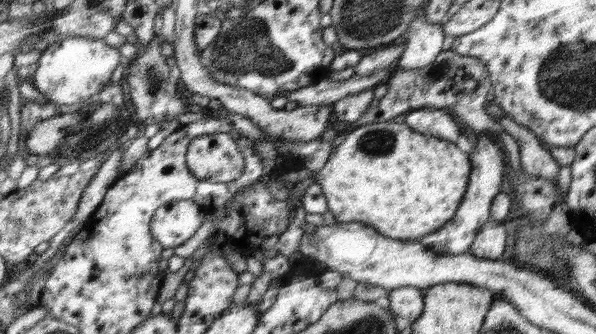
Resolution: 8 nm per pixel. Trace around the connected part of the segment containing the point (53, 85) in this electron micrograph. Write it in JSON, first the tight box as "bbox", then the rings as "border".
{"bbox":[32,35,121,106],"border":[[[59,35],[59,40],[41,54],[32,83],[50,102],[65,106],[77,104],[101,92],[120,61],[121,54],[117,47],[105,44],[102,38]]]}

